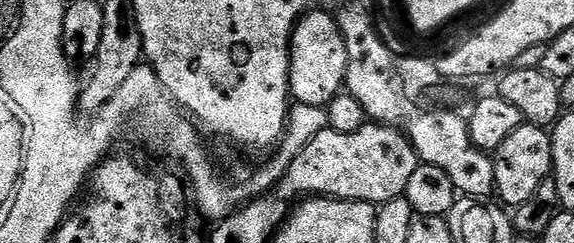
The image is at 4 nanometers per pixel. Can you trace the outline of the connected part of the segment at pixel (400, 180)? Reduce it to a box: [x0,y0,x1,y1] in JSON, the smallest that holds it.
[282,122,417,206]

